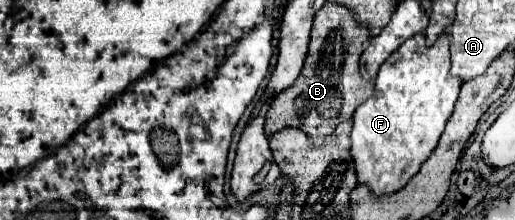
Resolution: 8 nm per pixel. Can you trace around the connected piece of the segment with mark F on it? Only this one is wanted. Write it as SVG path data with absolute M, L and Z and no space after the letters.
M417 33L415 37L407 39L395 53L391 53L391 57L381 65L379 75L375 79L375 93L363 105L357 107L353 115L353 131L351 131L351 157L355 163L357 183L367 185L373 197L383 197L403 189L439 143L439 137L453 113L461 87L461 81L453 77L449 69L451 69L451 61L449 61L447 33L441 35L433 47L427 47L425 37Z

